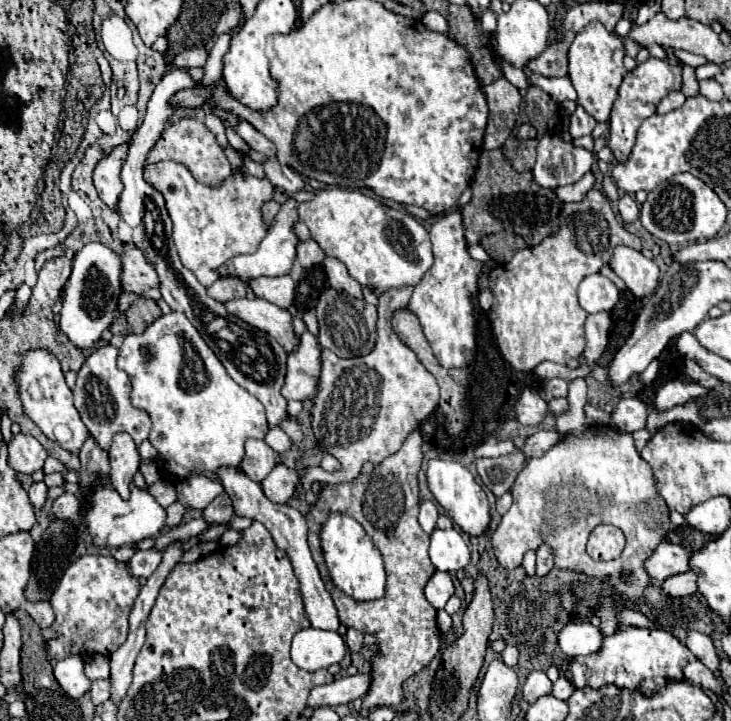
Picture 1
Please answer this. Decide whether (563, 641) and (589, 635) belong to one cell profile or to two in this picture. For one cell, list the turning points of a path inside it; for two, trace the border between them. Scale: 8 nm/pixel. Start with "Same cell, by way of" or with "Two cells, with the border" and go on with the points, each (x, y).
Same cell, by way of (576, 638)

